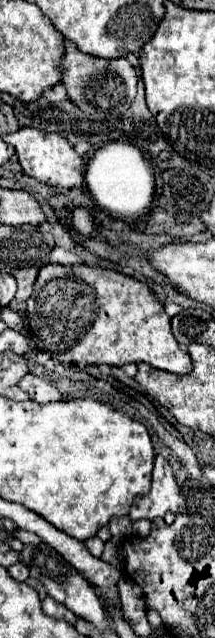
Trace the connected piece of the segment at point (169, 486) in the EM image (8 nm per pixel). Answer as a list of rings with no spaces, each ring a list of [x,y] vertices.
[[[157,455],[151,491],[145,497],[139,497],[133,501],[129,519],[131,521],[139,521],[139,519],[153,521],[157,517],[165,517],[165,513],[179,513],[183,505],[185,505],[185,497],[181,495],[181,489],[175,481],[171,465],[161,455]]]

